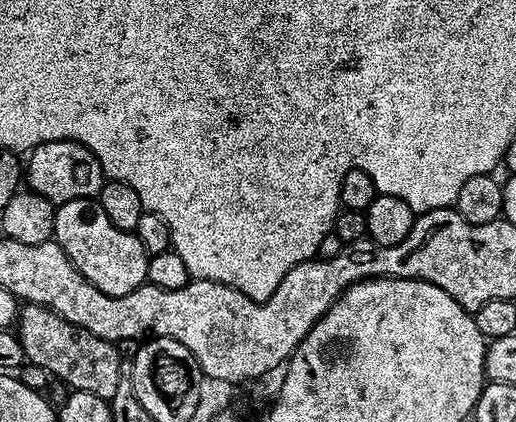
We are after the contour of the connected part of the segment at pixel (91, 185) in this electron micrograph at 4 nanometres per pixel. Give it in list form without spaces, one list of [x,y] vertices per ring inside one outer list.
[[[74,140],[43,142],[28,153],[29,161],[23,164],[23,180],[28,191],[51,201],[55,206],[72,200],[96,198],[105,185],[105,175],[99,166],[99,158],[91,154],[87,146]]]

